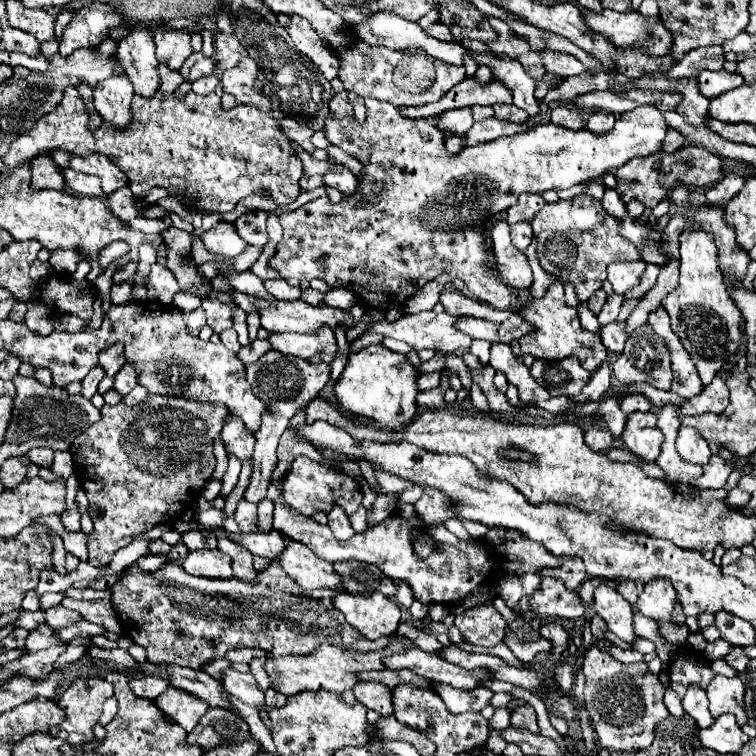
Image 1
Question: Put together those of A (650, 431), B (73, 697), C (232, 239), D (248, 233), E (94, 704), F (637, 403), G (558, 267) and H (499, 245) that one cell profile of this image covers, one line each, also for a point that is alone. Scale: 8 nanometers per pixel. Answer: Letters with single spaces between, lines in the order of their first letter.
A
B E
C
D
F
G
H

